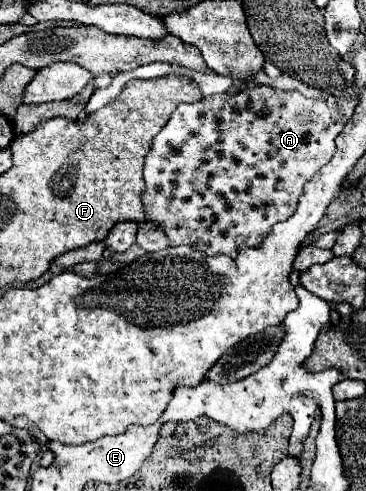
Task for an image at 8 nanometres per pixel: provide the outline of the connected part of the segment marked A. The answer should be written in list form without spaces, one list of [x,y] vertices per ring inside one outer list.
[[[246,86],[238,94],[216,94],[216,96],[202,98],[198,102],[192,102],[192,104],[178,104],[178,108],[170,116],[168,124],[154,138],[152,150],[146,156],[146,166],[144,166],[146,192],[144,192],[142,200],[144,200],[148,222],[156,222],[158,226],[162,226],[166,230],[166,236],[170,238],[172,246],[190,244],[194,250],[200,250],[200,252],[204,252],[208,256],[216,256],[216,254],[236,256],[238,246],[258,248],[260,242],[264,240],[264,236],[270,232],[270,228],[276,222],[282,222],[282,220],[290,218],[296,212],[298,200],[300,200],[300,196],[304,192],[304,184],[310,182],[312,176],[324,164],[328,164],[328,160],[334,156],[334,150],[336,150],[334,140],[342,132],[342,128],[344,128],[344,120],[338,114],[336,104],[334,104],[332,98],[328,98],[328,100],[310,100],[310,98],[302,96],[300,92],[282,92],[282,90],[276,90],[276,88],[270,88],[270,86]]]

